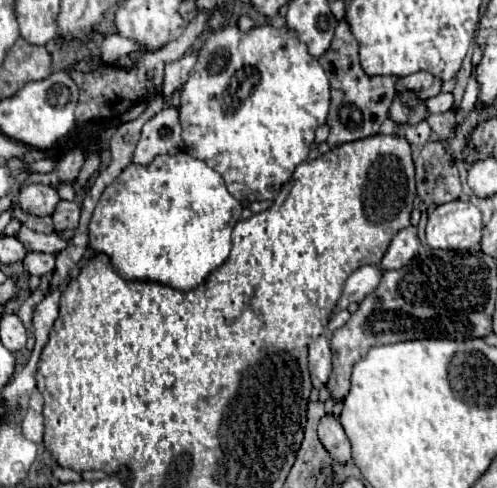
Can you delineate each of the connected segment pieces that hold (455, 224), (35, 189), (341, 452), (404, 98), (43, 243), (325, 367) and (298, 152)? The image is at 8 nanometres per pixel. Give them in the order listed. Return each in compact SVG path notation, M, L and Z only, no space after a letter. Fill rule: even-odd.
M451 200L429 214L427 244L443 250L478 250L481 241L481 212L471 202Z
M27 184L19 192L17 208L21 208L27 214L33 214L33 216L45 216L45 214L53 214L53 208L57 206L59 200L61 198L57 196L53 186Z
M325 414L319 422L319 440L329 450L329 454L339 462L351 460L351 444L345 436L345 430L335 414Z
M415 90L397 92L391 102L391 108L389 108L389 120L393 120L395 124L417 126L419 122L427 120L429 114L431 112L429 112L425 100L419 98L419 94Z
M21 226L17 238L23 244L27 244L29 250L33 250L33 252L45 252L45 254L59 254L59 252L63 252L71 244L69 238L63 238L57 232L39 234L39 232L29 230L27 226Z
M319 336L309 346L309 372L313 388L323 388L331 374L331 346L327 336Z
M229 24L209 34L199 48L199 58L181 88L179 120L183 128L185 152L203 160L225 178L225 186L239 200L275 200L283 184L295 168L309 156L309 146L315 140L319 118L327 120L329 112L329 78L321 64L309 56L297 32L261 24L249 32Z

